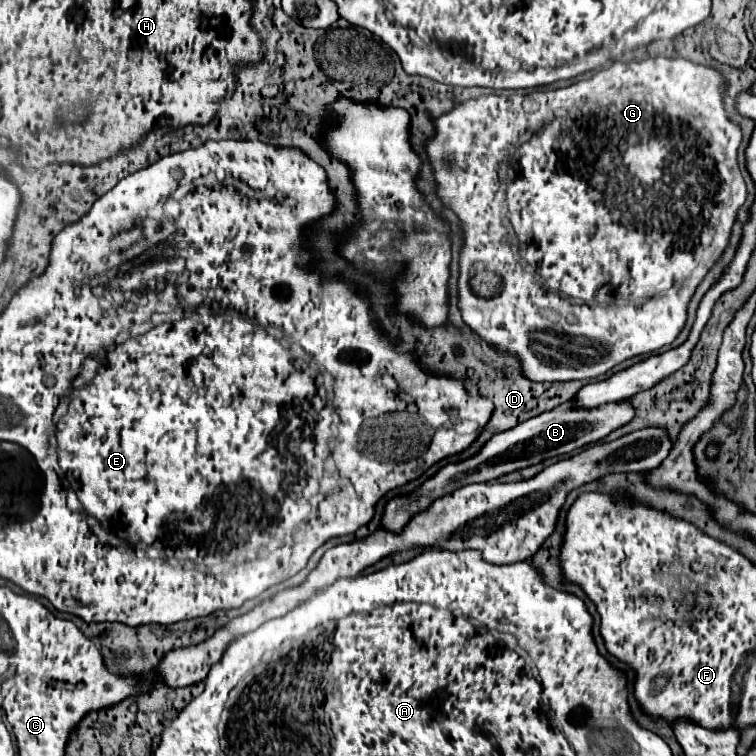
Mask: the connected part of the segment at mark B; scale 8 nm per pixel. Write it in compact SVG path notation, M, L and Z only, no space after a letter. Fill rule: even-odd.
M570 402L560 404L550 412L534 416L532 420L526 420L524 424L518 424L516 428L510 428L508 432L500 432L500 434L492 436L474 456L460 460L460 462L444 464L432 478L428 478L424 484L420 484L412 492L400 494L400 496L394 496L392 500L388 500L384 506L384 514L382 514L378 528L390 530L390 532L402 532L408 526L408 522L412 520L412 516L416 516L424 508L430 508L430 504L434 500L438 500L442 496L450 496L454 490L458 490L462 486L468 486L474 482L490 482L490 480L500 478L502 474L534 466L546 458L568 454L568 452L578 450L586 444L594 444L594 442L606 438L612 430L630 422L632 416L634 416L632 406L622 404L622 402L620 404L616 404L616 402L604 404L604 406L598 406L592 410L574 410Z

